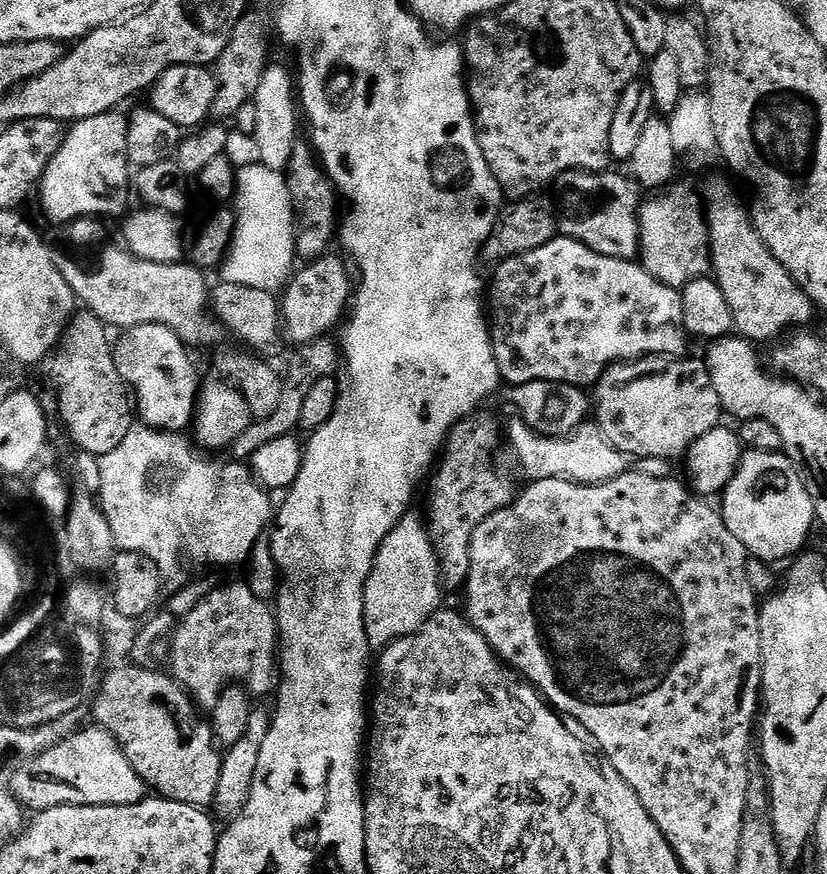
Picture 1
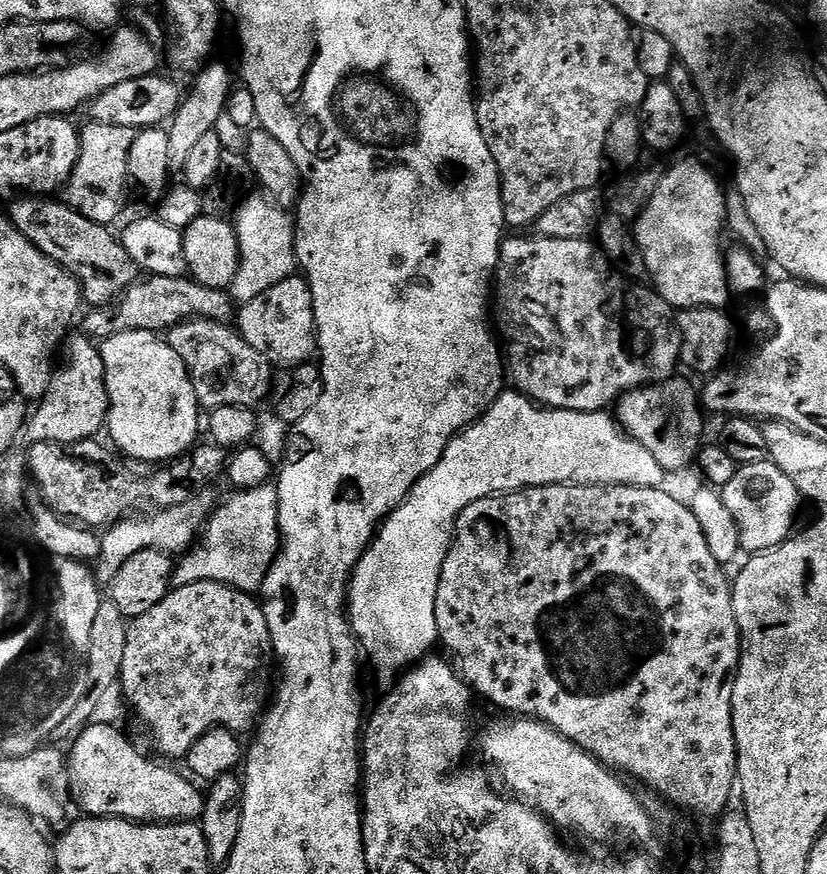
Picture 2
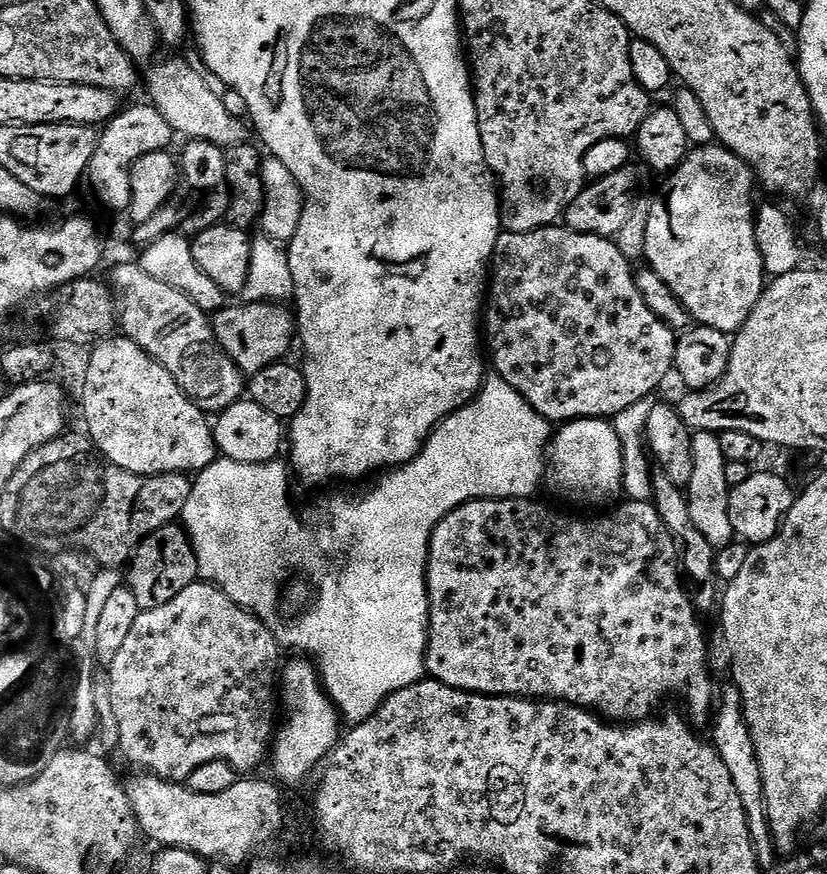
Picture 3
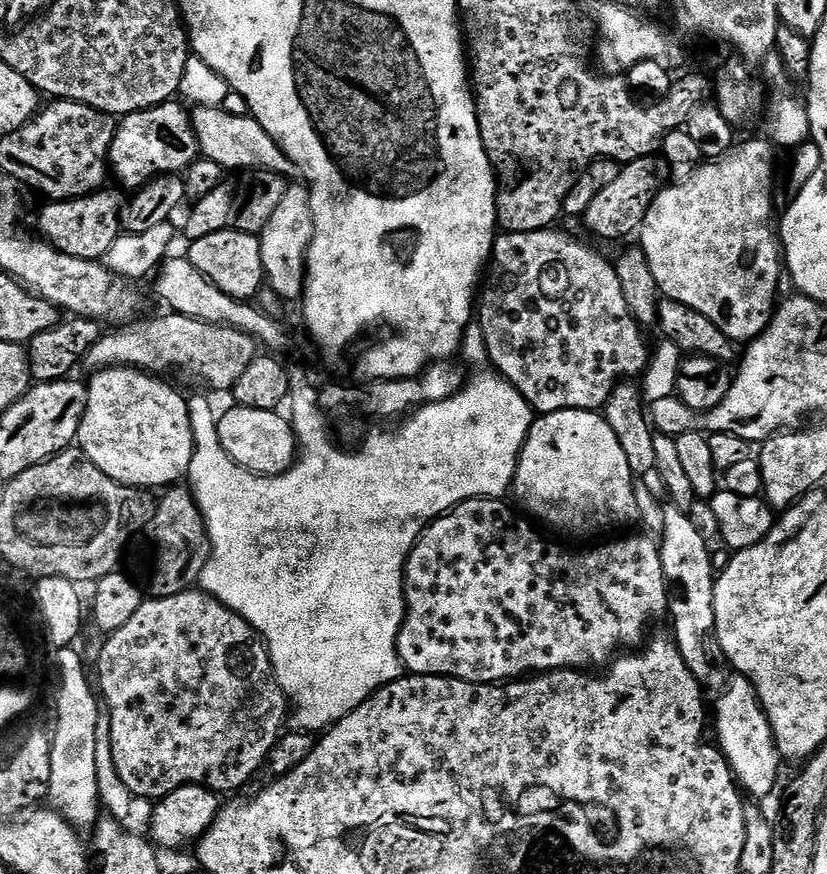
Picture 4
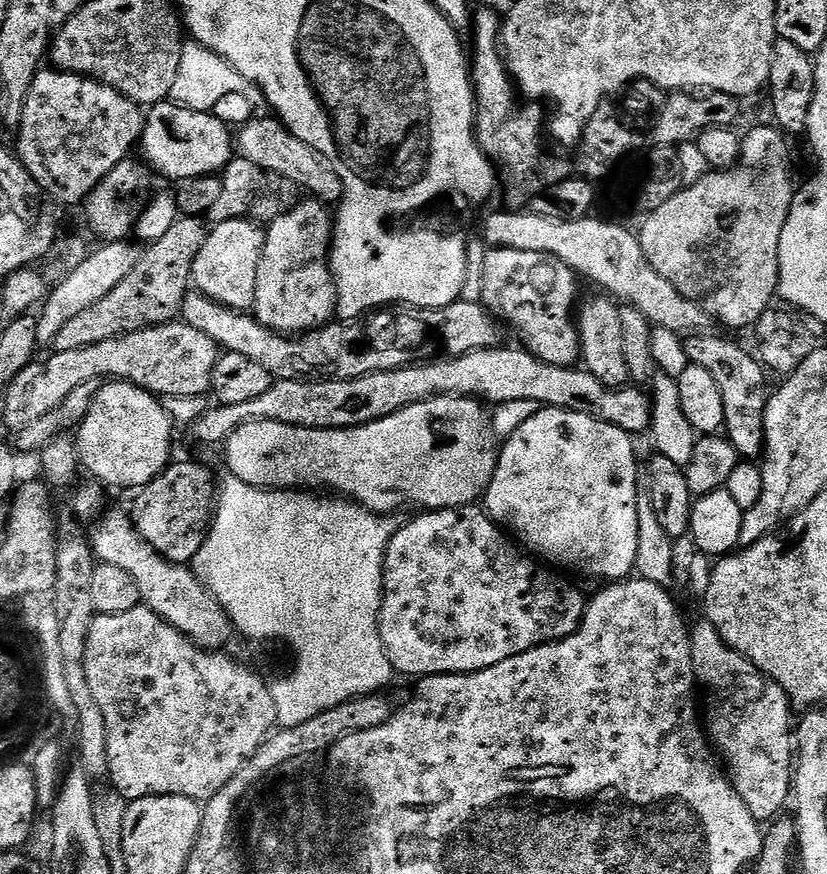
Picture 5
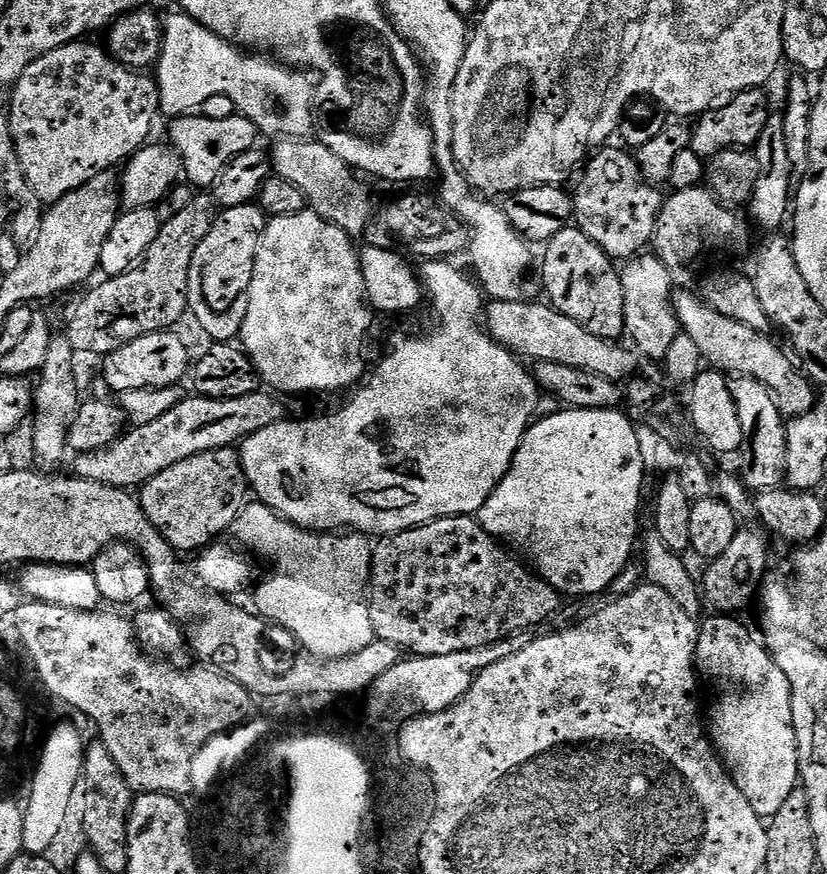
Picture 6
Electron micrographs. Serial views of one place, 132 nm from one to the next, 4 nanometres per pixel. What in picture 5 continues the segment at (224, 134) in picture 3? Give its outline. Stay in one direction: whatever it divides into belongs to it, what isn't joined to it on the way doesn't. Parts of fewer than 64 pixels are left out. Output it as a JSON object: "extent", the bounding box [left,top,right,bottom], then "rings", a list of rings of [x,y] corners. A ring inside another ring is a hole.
{"extent":[234,118,342,202],"rings":[[[253,118],[239,129],[234,140],[238,155],[254,162],[254,166],[261,168],[265,174],[273,172],[282,174],[282,178],[290,178],[290,182],[298,185],[309,197],[321,202],[339,201],[342,193],[336,176],[332,173],[332,167],[312,149],[310,144],[294,138],[294,134],[290,134],[290,130],[285,128],[279,119],[271,119]]]}

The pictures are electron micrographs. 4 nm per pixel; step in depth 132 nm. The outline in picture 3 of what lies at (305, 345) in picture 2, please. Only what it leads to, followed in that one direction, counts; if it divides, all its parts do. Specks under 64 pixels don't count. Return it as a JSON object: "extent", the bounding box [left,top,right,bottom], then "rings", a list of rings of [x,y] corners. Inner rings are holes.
{"extent":[211,302,294,374],"rings":[[[276,302],[245,303],[225,306],[211,317],[212,334],[221,351],[225,352],[241,372],[251,374],[271,364],[281,363],[294,348],[294,316]]]}

